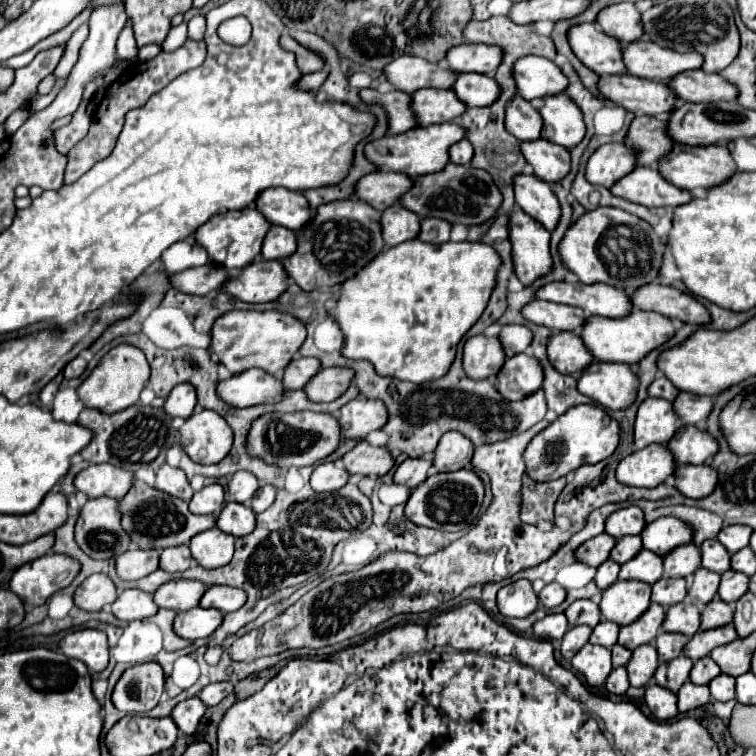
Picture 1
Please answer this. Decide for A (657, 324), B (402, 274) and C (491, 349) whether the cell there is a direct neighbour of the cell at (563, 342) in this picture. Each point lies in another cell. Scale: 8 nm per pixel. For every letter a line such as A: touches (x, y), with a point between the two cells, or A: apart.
A: touches (587, 346)
B: apart
C: apart

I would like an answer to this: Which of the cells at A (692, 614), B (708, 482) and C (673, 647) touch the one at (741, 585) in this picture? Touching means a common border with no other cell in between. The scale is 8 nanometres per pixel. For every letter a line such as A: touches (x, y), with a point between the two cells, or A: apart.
A: apart
B: apart
C: apart

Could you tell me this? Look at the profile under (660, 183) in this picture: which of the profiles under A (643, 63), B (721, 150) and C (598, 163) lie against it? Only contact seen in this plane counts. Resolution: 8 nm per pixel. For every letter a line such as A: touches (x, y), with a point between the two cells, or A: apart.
A: apart
B: touches (670, 181)
C: touches (623, 176)

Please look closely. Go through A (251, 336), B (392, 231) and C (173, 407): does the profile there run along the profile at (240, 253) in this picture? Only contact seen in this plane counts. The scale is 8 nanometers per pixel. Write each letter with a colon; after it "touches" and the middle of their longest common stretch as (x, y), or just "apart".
A: apart
B: apart
C: apart

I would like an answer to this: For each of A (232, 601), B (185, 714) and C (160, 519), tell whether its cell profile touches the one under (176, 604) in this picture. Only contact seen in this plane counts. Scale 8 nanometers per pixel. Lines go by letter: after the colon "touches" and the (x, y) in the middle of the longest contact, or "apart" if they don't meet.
A: touches (203, 594)
B: apart
C: apart

